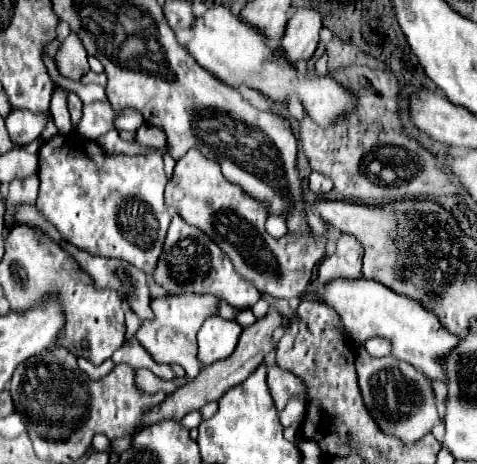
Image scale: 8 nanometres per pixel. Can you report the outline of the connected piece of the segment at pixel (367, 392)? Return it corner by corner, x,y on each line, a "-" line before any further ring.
366,356
364,360
356,360
356,374
364,406
384,434
396,436
404,444
412,444
430,434
440,422
430,380
410,364
404,364
394,356

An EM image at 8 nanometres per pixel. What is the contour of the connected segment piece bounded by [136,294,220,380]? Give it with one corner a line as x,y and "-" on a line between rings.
180,294
180,296
160,296
152,300
152,310
156,312
156,320
142,322
136,340
148,350
148,354
160,364
180,364
186,370
186,378
194,380
202,364
198,360
196,334
208,316
216,316
220,300
216,296
204,294

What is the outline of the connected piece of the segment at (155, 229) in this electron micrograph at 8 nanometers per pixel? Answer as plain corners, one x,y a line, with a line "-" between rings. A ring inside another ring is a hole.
56,134
40,146
38,178
40,192
36,208
50,224
58,228
58,232
70,244
88,252
100,252
100,256
116,256
128,260
146,274
152,272
170,224
170,210
164,204
164,188
168,184
168,176
164,174
160,152
148,156
108,154
94,140
88,140
80,134

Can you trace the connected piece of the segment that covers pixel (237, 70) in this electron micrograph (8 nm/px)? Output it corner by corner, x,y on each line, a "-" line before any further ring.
212,6
206,10
204,16
196,18
192,24
192,40
184,44
188,54
208,72
212,72
216,78
224,80
230,86
244,84
248,88
254,88
262,92
264,96
276,100
276,102
288,102
288,94
294,92
306,112
320,124
322,128
328,128
340,112
352,112
354,108
354,94
330,76
320,76
314,72
306,72
306,64
288,64
282,56
278,56
264,40
264,36
244,24
238,16
234,16
226,6

